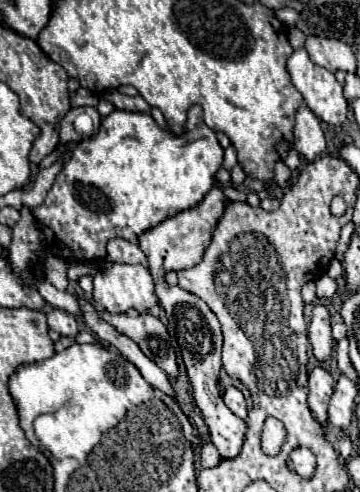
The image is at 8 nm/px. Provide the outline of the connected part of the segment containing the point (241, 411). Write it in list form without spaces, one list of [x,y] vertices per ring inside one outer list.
[[[230,386],[230,388],[224,392],[224,402],[226,402],[226,406],[228,406],[238,418],[242,418],[242,420],[248,418],[246,400],[244,400],[244,396],[242,396],[242,392],[240,392],[238,388]]]

